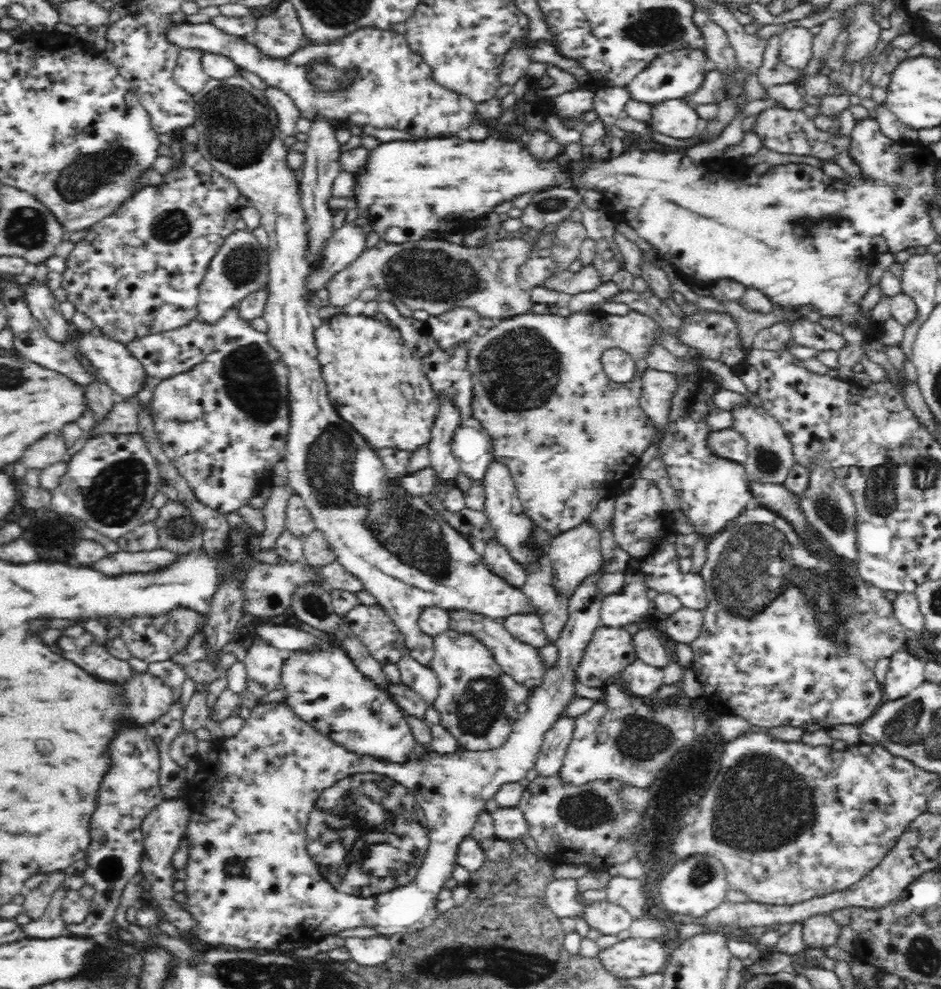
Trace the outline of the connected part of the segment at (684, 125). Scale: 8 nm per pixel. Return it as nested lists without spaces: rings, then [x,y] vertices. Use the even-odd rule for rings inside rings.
[[[675,98],[654,106],[648,125],[672,138],[690,138],[700,131],[703,121],[684,99]]]

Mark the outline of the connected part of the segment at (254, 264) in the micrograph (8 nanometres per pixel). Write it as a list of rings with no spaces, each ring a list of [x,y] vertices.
[[[248,228],[234,229],[228,234],[220,248],[217,248],[214,258],[208,264],[200,281],[198,307],[200,307],[202,320],[213,324],[220,318],[224,318],[230,310],[235,310],[250,294],[265,290],[270,282],[268,260],[269,250],[262,246],[258,237]]]

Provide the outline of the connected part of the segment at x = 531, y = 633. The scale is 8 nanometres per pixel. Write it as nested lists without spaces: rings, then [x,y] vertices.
[[[518,611],[499,622],[512,636],[536,648],[553,643],[552,637],[546,633],[540,617],[534,611]]]

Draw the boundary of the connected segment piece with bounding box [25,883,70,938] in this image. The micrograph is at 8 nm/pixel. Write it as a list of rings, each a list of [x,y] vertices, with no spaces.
[[[62,883],[54,889],[44,916],[36,920],[35,925],[25,926],[28,938],[58,938],[58,936],[62,936],[66,926],[61,915],[62,902],[69,890],[70,888]]]

